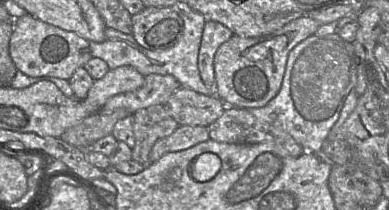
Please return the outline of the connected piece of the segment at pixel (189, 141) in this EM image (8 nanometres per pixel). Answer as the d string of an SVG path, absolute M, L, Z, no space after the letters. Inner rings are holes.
M181 125L171 135L154 143L149 162L159 160L166 153L186 150L209 139L211 138L208 127Z

